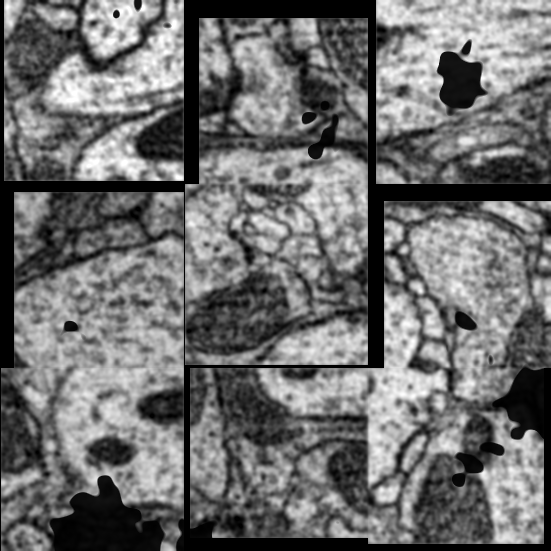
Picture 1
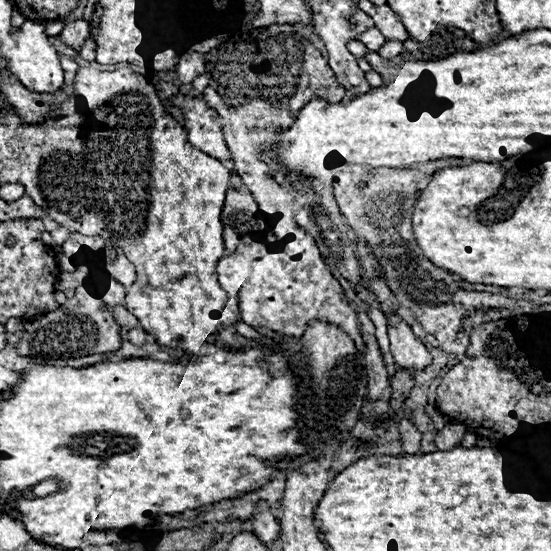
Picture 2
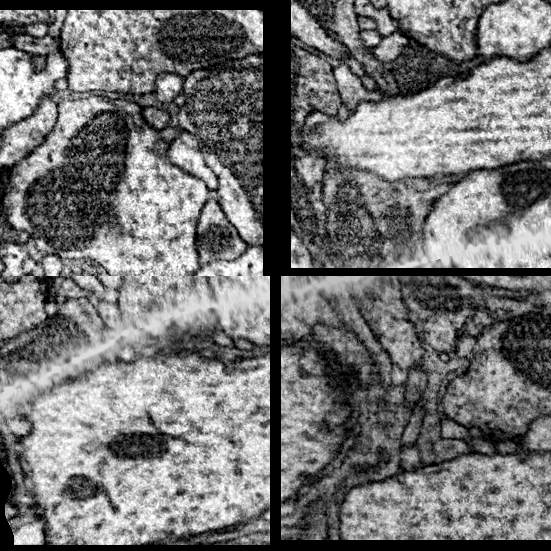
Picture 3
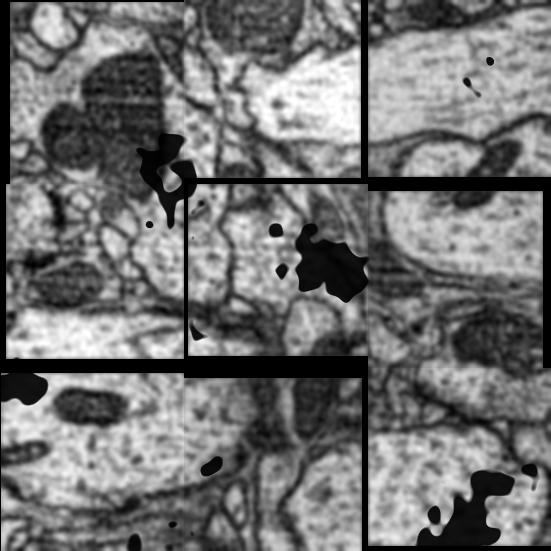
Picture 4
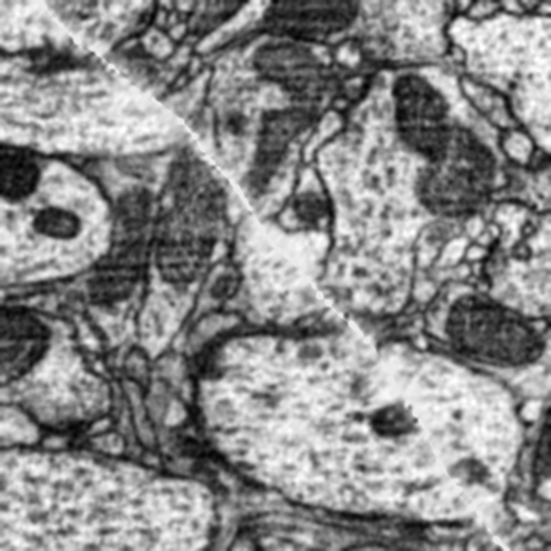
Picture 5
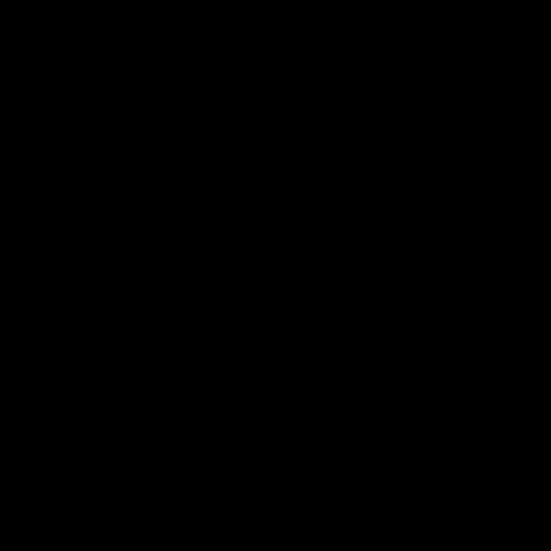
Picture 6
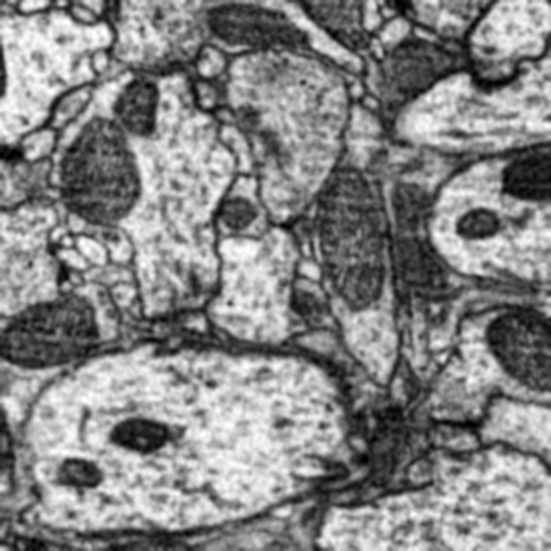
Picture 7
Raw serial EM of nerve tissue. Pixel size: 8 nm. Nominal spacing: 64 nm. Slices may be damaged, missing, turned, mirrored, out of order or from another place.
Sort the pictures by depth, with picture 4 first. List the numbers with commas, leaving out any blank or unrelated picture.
4, 2, 3, 5, 7, 1

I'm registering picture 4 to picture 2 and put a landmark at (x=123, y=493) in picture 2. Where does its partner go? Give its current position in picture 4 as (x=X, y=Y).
(x=104, y=475)

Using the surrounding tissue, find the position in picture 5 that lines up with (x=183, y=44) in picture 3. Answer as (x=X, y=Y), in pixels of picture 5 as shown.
(x=333, y=15)

